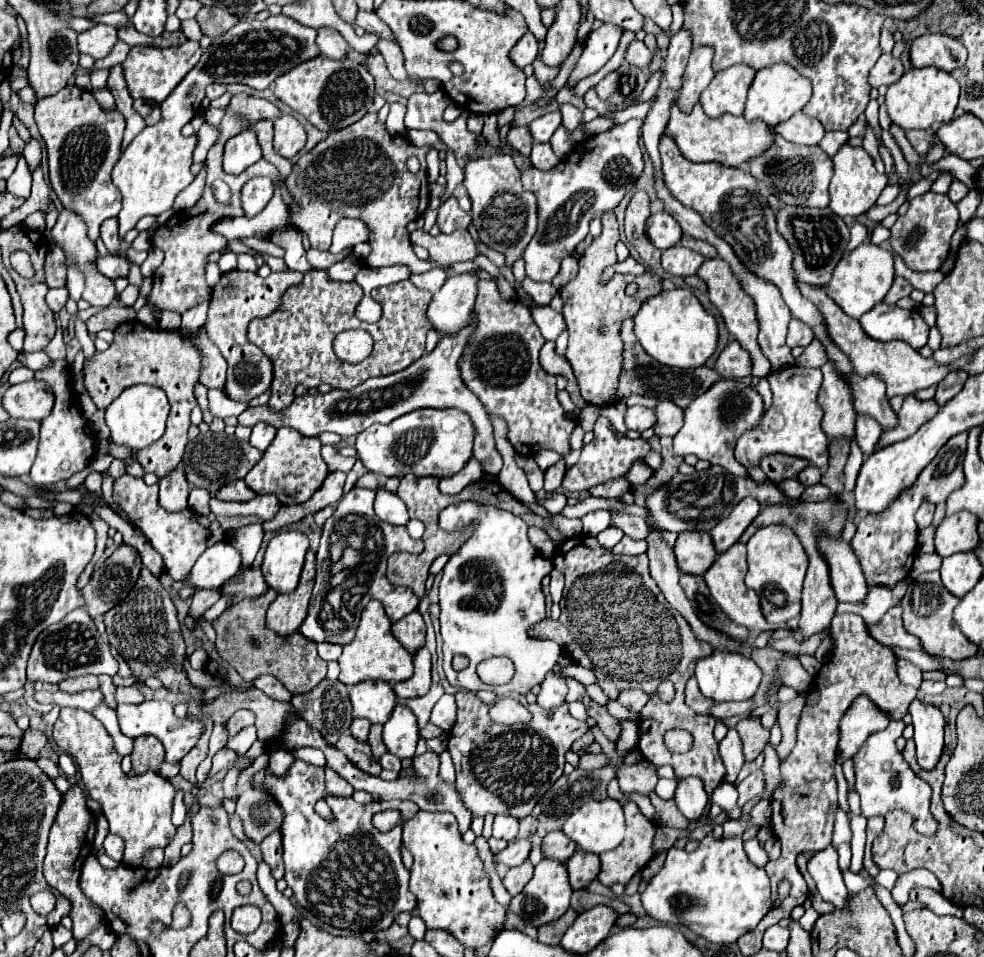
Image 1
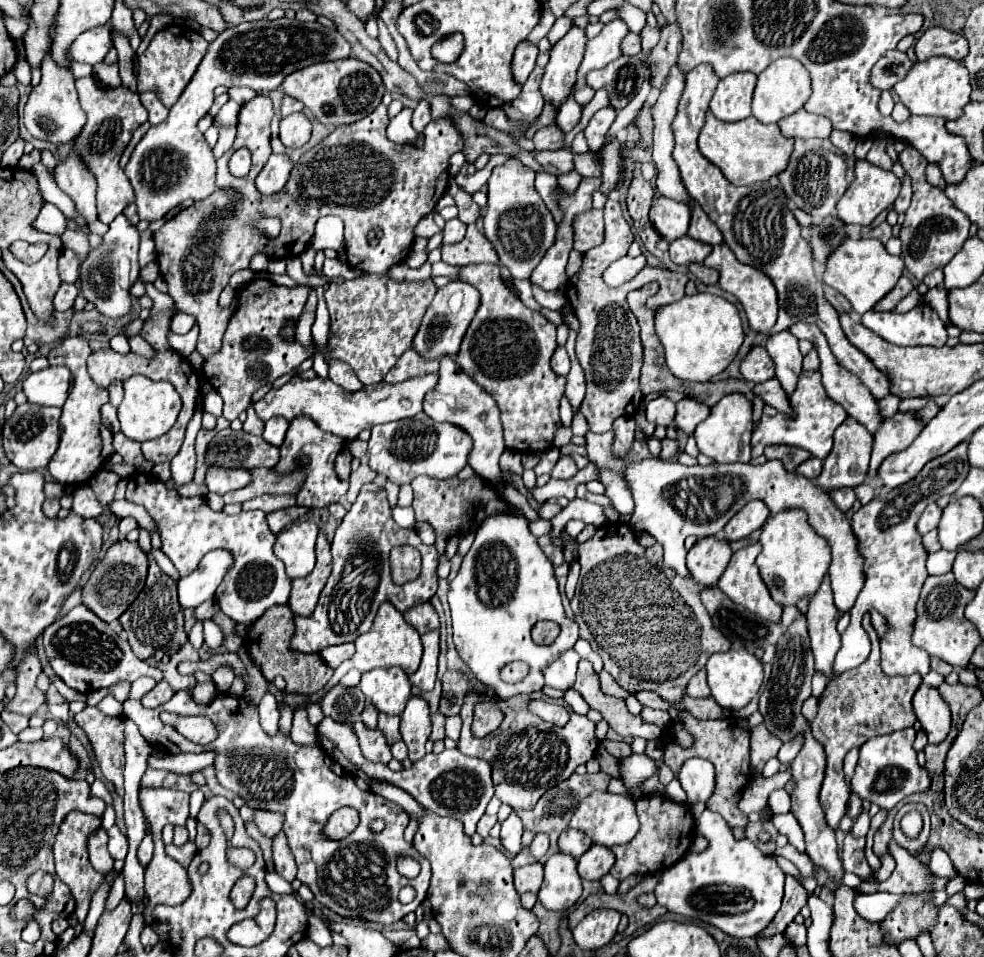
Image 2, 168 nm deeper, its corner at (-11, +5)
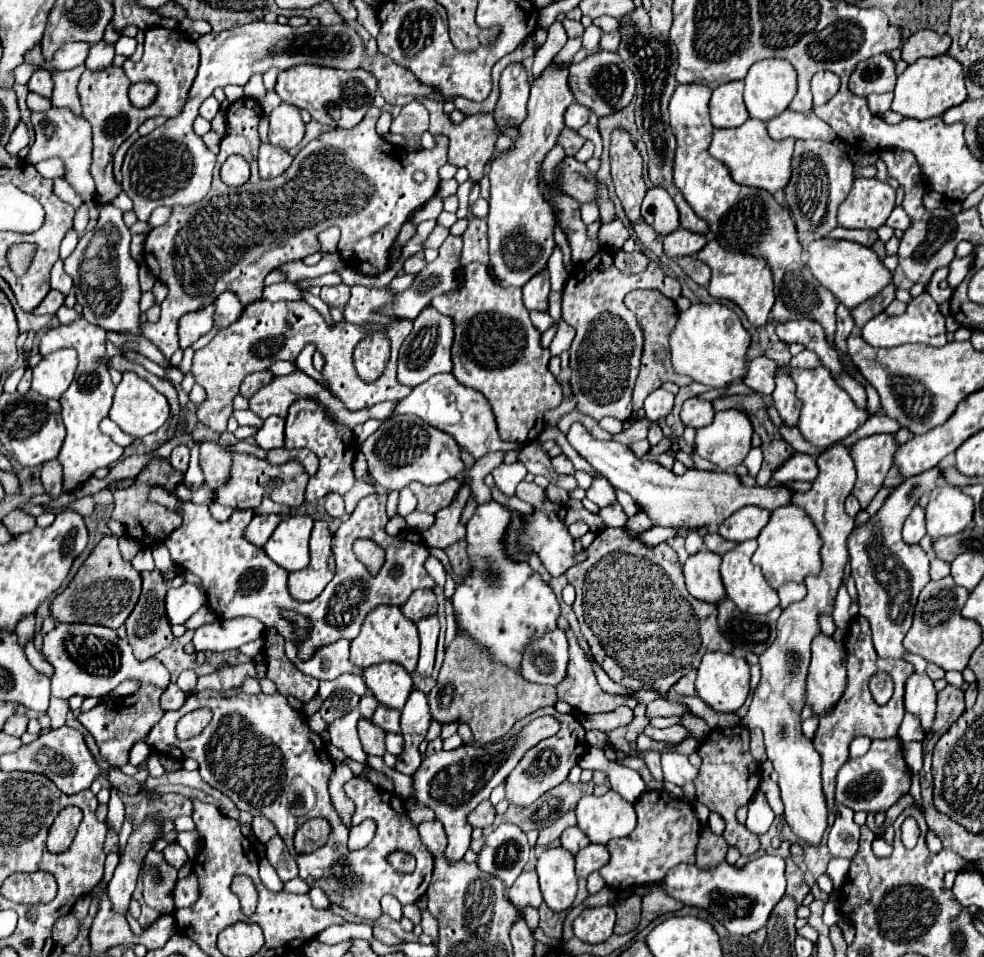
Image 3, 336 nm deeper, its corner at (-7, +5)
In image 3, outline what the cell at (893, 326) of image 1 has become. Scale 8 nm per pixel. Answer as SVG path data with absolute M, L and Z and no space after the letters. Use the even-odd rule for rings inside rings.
M921 294L915 300L911 300L907 304L905 314L901 316L889 316L885 312L877 314L873 320L869 320L863 330L863 340L875 348L893 348L893 346L901 346L901 344L929 344L929 346L945 346L947 344L947 332L945 332L945 318L941 316L937 302L929 296L929 294Z

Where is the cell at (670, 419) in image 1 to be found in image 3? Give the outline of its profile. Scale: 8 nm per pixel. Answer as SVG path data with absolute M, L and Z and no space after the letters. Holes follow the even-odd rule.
M689 398L681 408L681 420L685 426L691 426L691 428L709 426L713 416L715 416L713 404L703 398Z

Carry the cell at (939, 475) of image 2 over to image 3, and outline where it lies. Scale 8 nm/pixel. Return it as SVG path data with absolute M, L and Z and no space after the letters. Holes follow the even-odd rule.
M931 468L919 476L907 478L901 486L897 486L889 494L877 516L873 516L867 524L855 528L849 534L847 544L849 544L851 576L855 578L857 584L861 614L871 624L873 646L879 658L903 658L903 654L907 652L901 640L911 628L917 596L931 578L929 578L929 556L921 550L921 546L905 544L901 538L901 528L911 508L917 504L917 500L925 494L927 488L935 488L939 478L941 478L939 468ZM893 634L901 634L901 640L895 640Z

